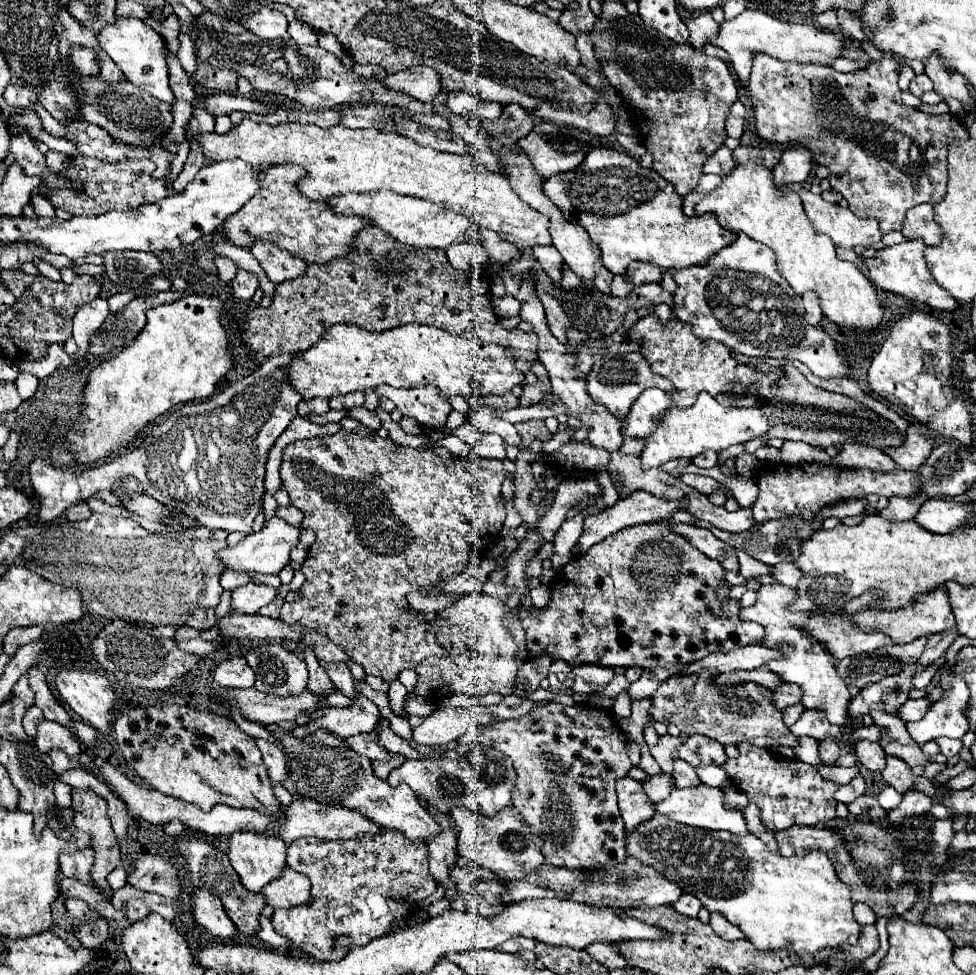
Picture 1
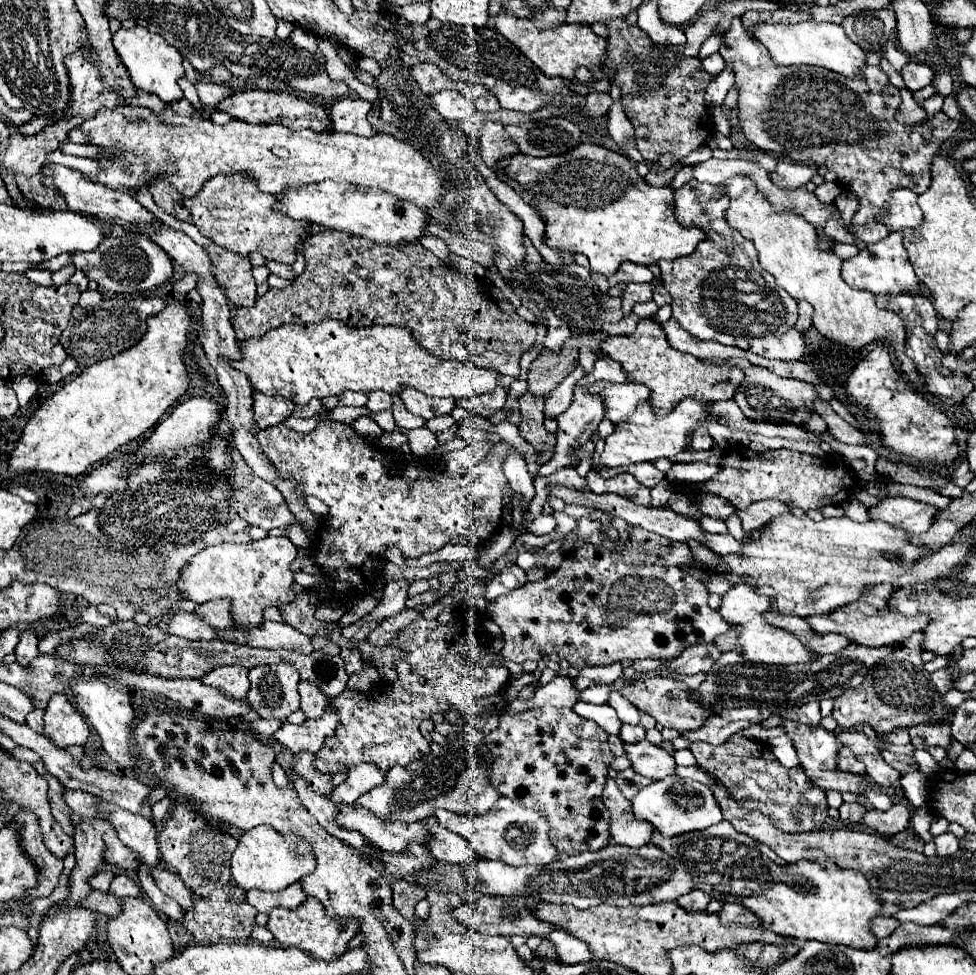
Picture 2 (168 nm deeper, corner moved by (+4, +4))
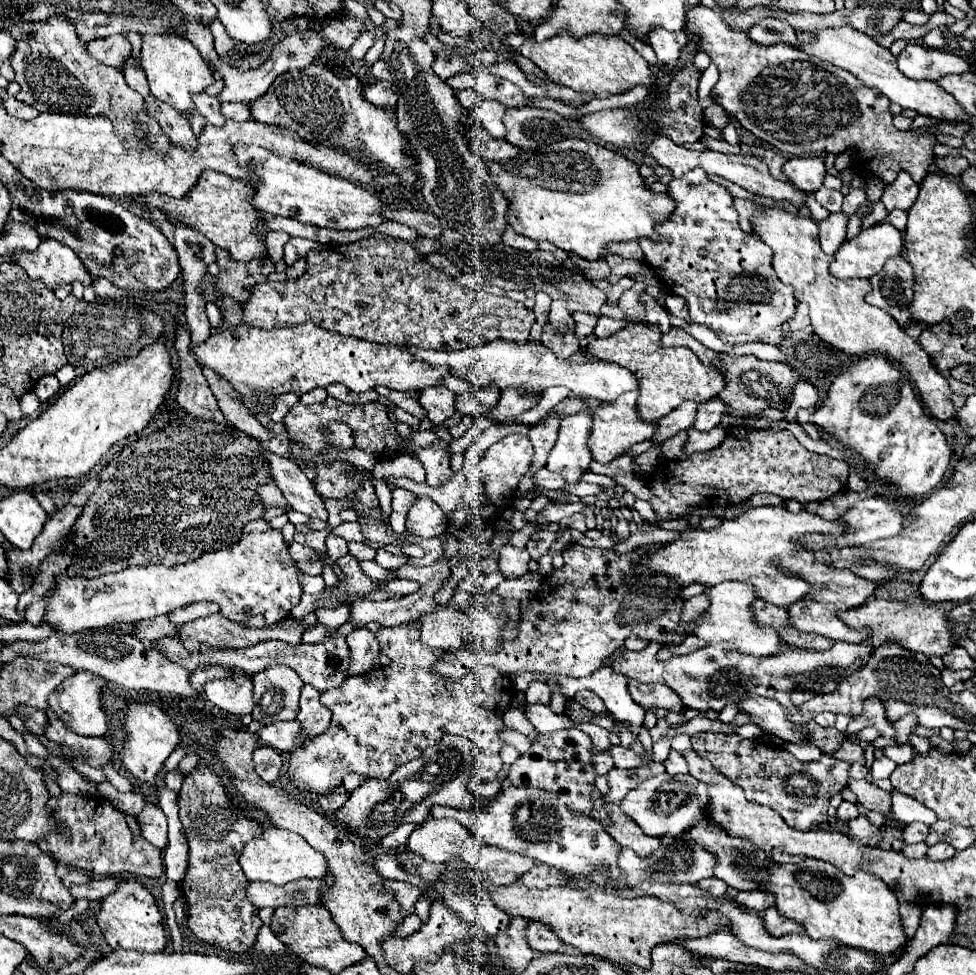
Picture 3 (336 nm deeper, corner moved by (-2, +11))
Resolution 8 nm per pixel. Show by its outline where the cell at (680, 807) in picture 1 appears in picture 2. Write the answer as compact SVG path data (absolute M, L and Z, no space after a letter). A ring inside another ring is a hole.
M671 775L663 781L653 781L651 785L643 787L631 799L631 807L639 821L649 821L665 837L683 835L689 831L701 831L723 819L719 805L713 797L713 791L707 785L691 779L681 779L677 775Z

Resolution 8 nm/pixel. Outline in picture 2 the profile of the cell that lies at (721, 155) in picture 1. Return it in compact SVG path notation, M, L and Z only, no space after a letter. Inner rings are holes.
M681 167L681 169L677 171L677 175L675 175L675 179L669 183L669 187L671 187L671 189L679 189L683 183L689 181L689 177L693 177L691 167Z

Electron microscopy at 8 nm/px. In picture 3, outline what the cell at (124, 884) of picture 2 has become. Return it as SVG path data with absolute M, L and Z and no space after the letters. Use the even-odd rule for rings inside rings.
M99 876L91 880L89 884L73 884L69 886L73 898L89 898L89 900L103 900L111 892L115 892L119 886L119 880L115 876Z

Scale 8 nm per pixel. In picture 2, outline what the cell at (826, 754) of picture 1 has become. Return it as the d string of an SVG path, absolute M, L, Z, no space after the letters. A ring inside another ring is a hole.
M783 719L781 725L785 729L785 735L793 741L795 745L795 751L799 755L799 761L801 761L801 767L805 769L805 773L813 779L813 783L821 789L833 789L833 791L839 791L839 793L853 793L853 795L859 795L859 797L865 797L865 791L871 787L869 781L863 781L861 775L853 775L853 773L841 773L837 771L835 767L835 761L837 761L837 751L841 747L841 743L837 741L835 733L829 733L825 731L823 727L809 727L809 725L803 725L803 723L797 723L797 721L789 721L789 719Z

